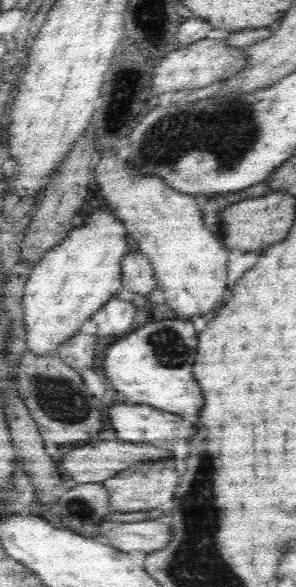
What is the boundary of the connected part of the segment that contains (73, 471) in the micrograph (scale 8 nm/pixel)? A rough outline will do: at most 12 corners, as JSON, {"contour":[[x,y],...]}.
{"contour":[[81,444],[63,454],[60,472],[76,484],[103,483],[135,464],[173,456],[155,445]]}

